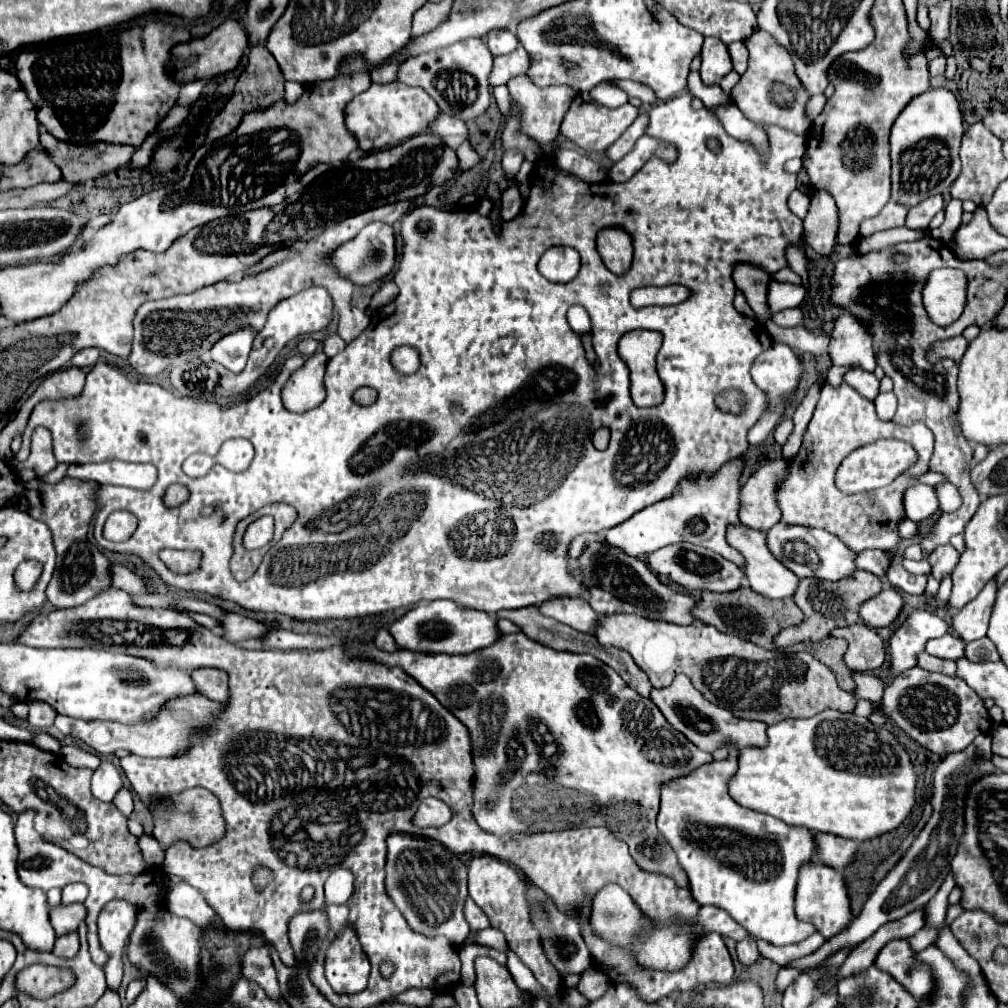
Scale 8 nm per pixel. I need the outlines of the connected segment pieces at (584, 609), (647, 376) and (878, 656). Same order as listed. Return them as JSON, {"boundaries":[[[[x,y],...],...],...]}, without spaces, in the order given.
{"boundaries":[[[[550,598],[540,604],[540,612],[562,624],[568,624],[582,632],[594,632],[598,626],[598,616],[586,602],[586,598]]],[[[634,330],[620,338],[618,354],[630,368],[630,394],[636,406],[658,406],[664,400],[664,386],[656,370],[656,356],[662,334]]],[[[864,624],[836,628],[830,632],[830,636],[842,636],[848,640],[844,662],[852,672],[868,672],[884,664],[884,642]]]]}

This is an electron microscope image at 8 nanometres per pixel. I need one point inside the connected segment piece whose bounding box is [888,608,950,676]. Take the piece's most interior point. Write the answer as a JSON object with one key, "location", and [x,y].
{"location":[907,640]}

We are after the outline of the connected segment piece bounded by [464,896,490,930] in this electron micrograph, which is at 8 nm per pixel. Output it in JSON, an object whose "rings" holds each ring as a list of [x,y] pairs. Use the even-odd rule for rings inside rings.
{"rings":[[[468,896],[464,905],[464,914],[471,930],[482,930],[490,926],[488,917]]]}

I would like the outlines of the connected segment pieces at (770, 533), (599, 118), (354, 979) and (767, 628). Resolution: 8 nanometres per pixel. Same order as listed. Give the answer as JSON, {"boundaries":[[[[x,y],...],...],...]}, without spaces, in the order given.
{"boundaries":[[[[778,522],[770,530],[766,530],[766,544],[768,550],[796,576],[814,576],[822,580],[840,580],[848,574],[854,572],[854,556],[856,552],[850,552],[846,544],[842,544],[838,538],[828,534],[822,528],[808,528],[808,526],[798,526],[798,524],[786,524]]],[[[576,94],[574,96],[574,106],[570,106],[570,110],[566,112],[562,126],[560,126],[560,134],[566,136],[576,146],[580,146],[582,150],[606,152],[622,136],[622,132],[636,120],[638,108],[634,108],[632,104],[626,104],[622,108],[612,110],[612,108],[606,108],[606,106],[598,106],[590,100],[592,98],[588,94]]],[[[344,930],[328,948],[326,978],[336,992],[350,994],[368,986],[370,962],[356,940],[356,934]]],[[[736,590],[728,594],[714,594],[714,592],[702,592],[702,598],[696,602],[692,610],[694,618],[698,618],[704,624],[710,624],[718,628],[720,632],[738,634],[740,638],[746,638],[762,648],[774,648],[772,638],[776,632],[780,632],[786,626],[802,622],[802,610],[792,602],[792,598],[772,600],[766,598],[754,590]]]]}

